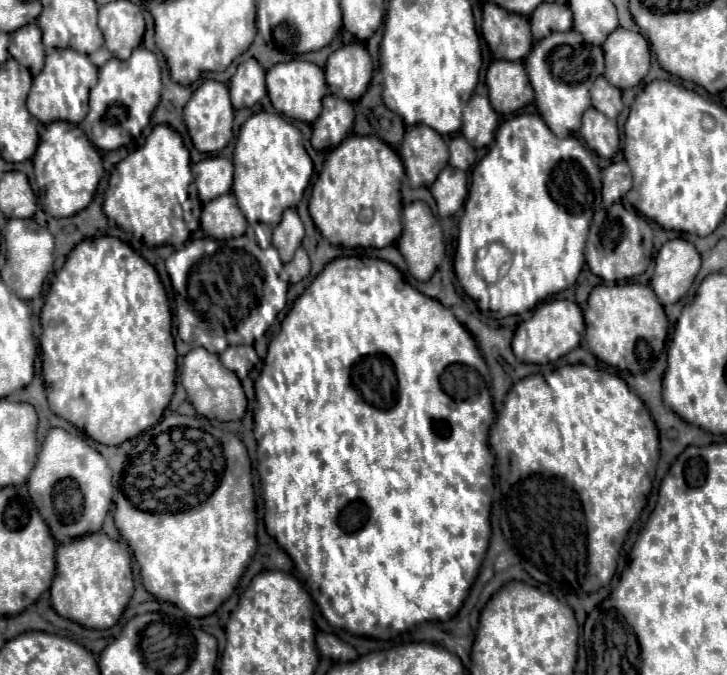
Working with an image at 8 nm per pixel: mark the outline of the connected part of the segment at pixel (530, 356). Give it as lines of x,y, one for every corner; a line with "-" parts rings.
552,300
540,304
534,310
534,316
518,326
512,340
512,350
520,362
548,364
574,350
580,344
582,334
584,334
584,316
580,306
572,300

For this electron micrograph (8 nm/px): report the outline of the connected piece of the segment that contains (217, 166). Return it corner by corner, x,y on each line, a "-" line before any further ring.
206,158
192,166
192,174
202,202
210,202
232,190
232,162
228,158

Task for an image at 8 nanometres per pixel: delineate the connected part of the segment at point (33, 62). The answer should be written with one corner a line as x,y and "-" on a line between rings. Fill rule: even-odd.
26,24
16,30
10,40
10,54
22,66
26,66
32,76
36,76
44,68
44,46
40,28
36,24

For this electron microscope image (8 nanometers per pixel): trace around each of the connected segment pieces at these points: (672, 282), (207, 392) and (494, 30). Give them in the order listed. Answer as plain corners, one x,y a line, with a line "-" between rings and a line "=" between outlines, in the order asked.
682,238
668,240
656,256
656,268
650,286
656,292
658,300
664,306
668,306
678,302
688,292
698,270
700,270
698,250
=
194,348
184,356
184,362
180,366
181,383
188,392
188,400
196,408
200,416
206,416
210,420
230,422
240,420
246,412
246,396
242,390
242,384
238,376
230,370
226,370
218,356
208,352
206,348
=
486,2
482,8
482,36
488,42
494,58
498,60
524,60
528,50
532,50
532,34
528,18
520,14
512,14
494,2

